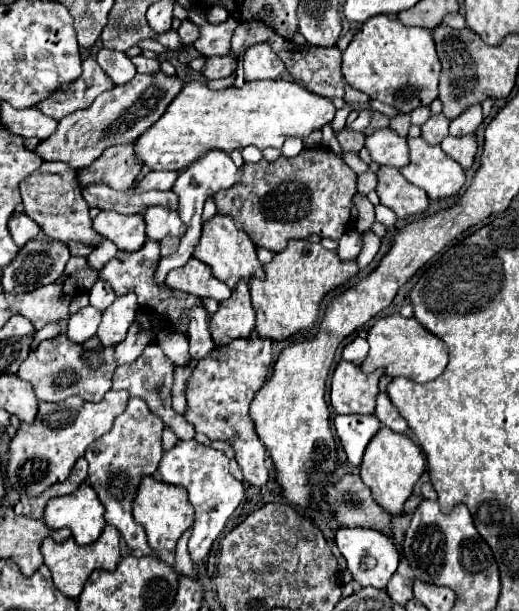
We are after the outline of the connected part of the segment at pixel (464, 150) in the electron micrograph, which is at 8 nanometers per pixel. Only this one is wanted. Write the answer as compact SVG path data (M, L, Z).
M448 135L440 143L440 147L446 155L450 155L454 161L458 161L464 169L468 169L474 163L474 155L476 155L476 137L474 135L464 135L464 137Z

